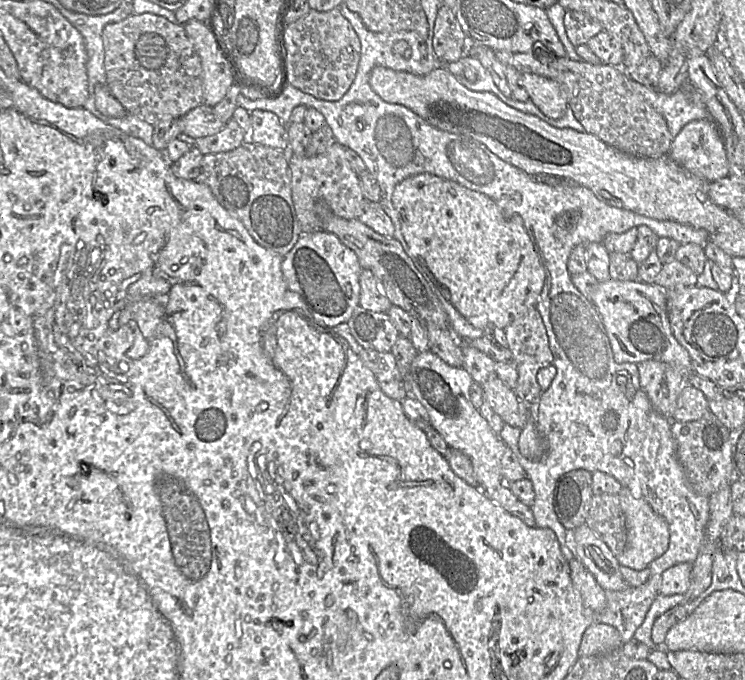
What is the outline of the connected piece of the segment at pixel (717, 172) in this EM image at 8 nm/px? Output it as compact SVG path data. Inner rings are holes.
M711 119L688 123L672 140L669 158L690 174L709 183L729 175L724 143L715 122Z

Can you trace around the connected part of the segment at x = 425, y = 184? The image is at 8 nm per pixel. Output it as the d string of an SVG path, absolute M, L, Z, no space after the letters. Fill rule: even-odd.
M427 173L398 183L392 194L392 203L399 213L402 234L417 269L432 291L439 290L473 327L483 330L487 325L494 325L504 329L530 308L535 308L546 273L541 257L519 216L505 218L496 202L485 194Z

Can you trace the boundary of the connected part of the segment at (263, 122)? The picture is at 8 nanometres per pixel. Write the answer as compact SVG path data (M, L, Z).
M253 110L250 112L250 118L252 128L247 140L288 152L287 125L284 125L275 113L265 110Z

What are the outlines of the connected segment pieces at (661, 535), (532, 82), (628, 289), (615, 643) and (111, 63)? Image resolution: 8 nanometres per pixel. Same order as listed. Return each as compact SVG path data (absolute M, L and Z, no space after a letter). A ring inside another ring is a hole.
M622 487L617 495L627 528L626 546L617 560L620 565L634 570L649 568L651 562L662 556L668 549L670 537L668 523L656 514L645 500L635 498L627 488Z
M530 72L522 73L522 84L529 100L547 117L560 118L567 106L567 94L556 81Z
M640 280L599 282L592 296L609 337L617 363L641 363L653 360L680 366L693 374L688 351L675 338L667 313L665 289Z
M595 621L584 632L579 646L579 656L601 655L622 646L618 630L608 624Z
M151 13L131 14L123 21L107 24L102 31L102 40L105 51L106 85L110 93L122 104L128 114L132 114L153 126L159 122L180 119L192 109L203 104L203 69L201 59L187 36L184 25L173 24L166 18Z

